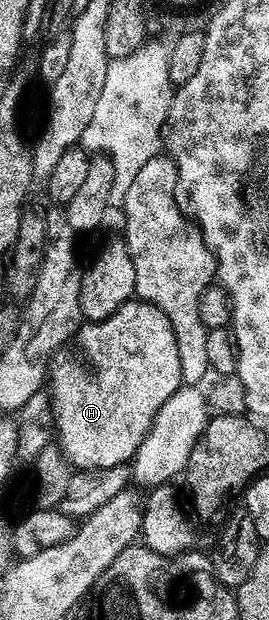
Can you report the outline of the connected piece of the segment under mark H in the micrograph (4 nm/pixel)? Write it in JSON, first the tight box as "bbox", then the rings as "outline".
{"bbox":[49,298,183,469],"outline":[[[132,298],[125,301],[109,318],[96,320],[94,322],[80,323],[79,329],[75,332],[72,339],[68,340],[62,348],[55,354],[49,369],[49,395],[51,407],[55,414],[54,431],[57,433],[58,447],[63,449],[63,455],[67,457],[67,463],[76,469],[84,468],[104,468],[105,466],[117,466],[134,461],[135,452],[141,446],[145,434],[153,426],[153,418],[157,418],[157,410],[169,402],[169,398],[183,384],[181,374],[181,358],[177,354],[177,338],[173,334],[173,326],[169,318],[157,306],[153,306],[147,300]]]}

